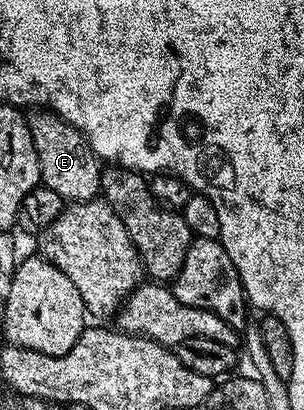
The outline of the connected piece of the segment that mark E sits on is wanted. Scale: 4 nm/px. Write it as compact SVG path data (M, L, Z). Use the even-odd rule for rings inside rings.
M47 107L29 112L27 119L34 139L34 151L38 151L42 184L50 187L50 191L58 191L58 195L68 203L93 200L100 193L102 165L84 135Z

